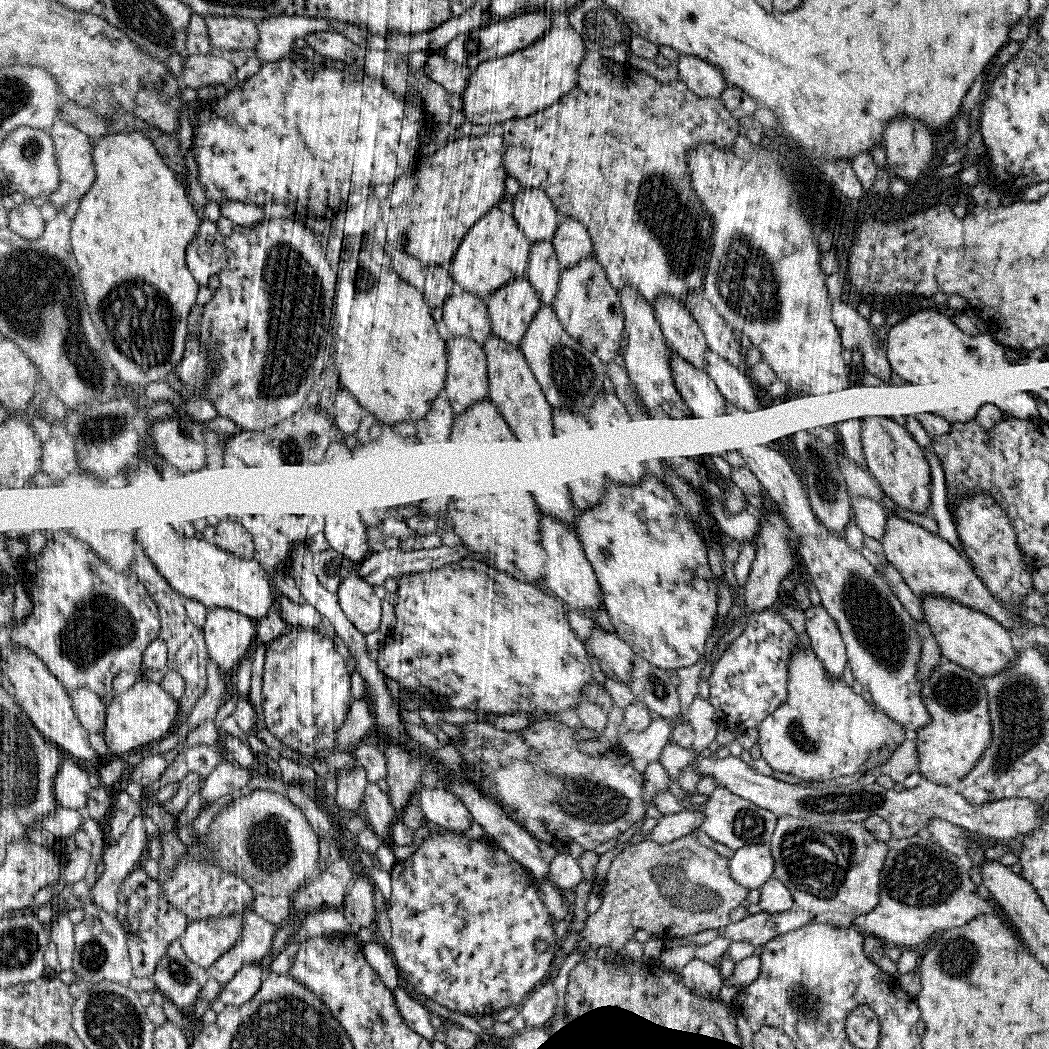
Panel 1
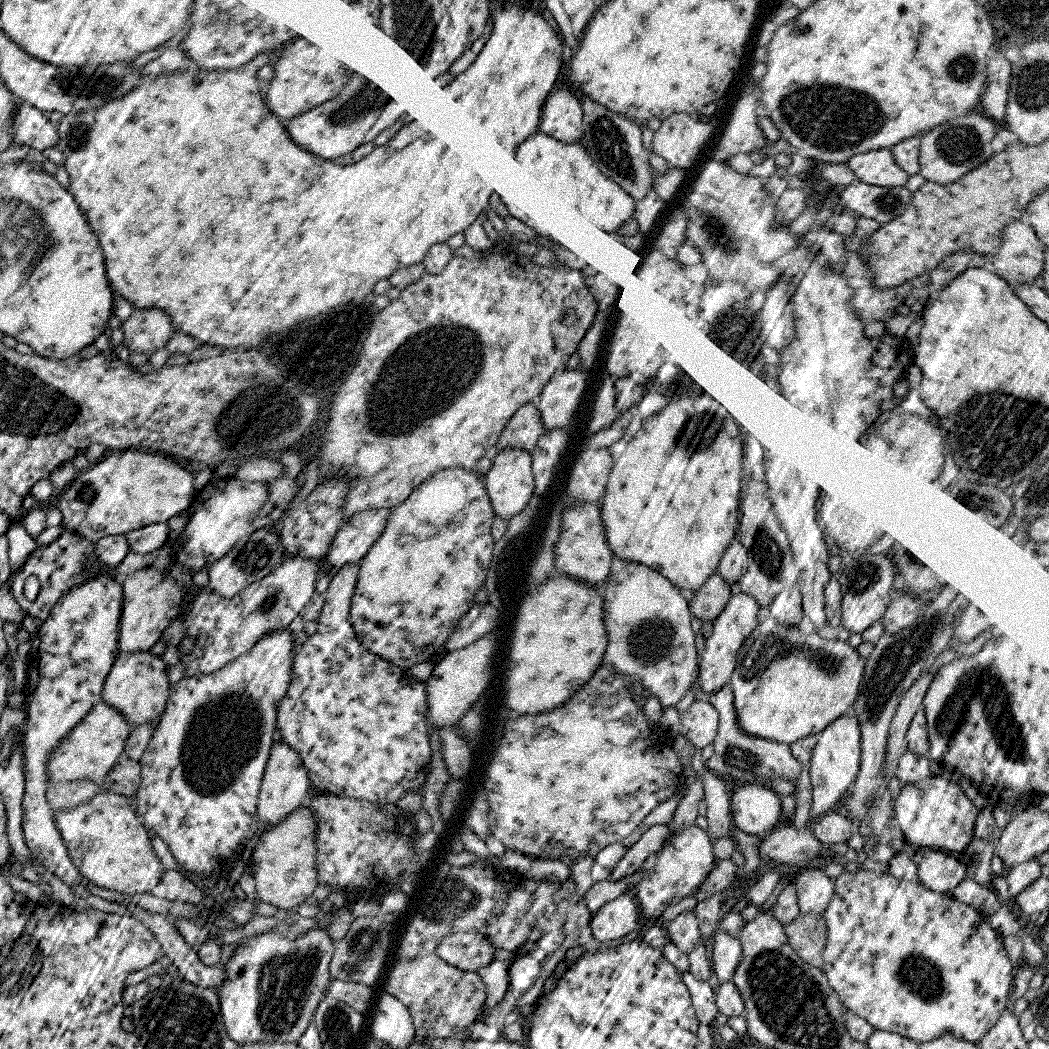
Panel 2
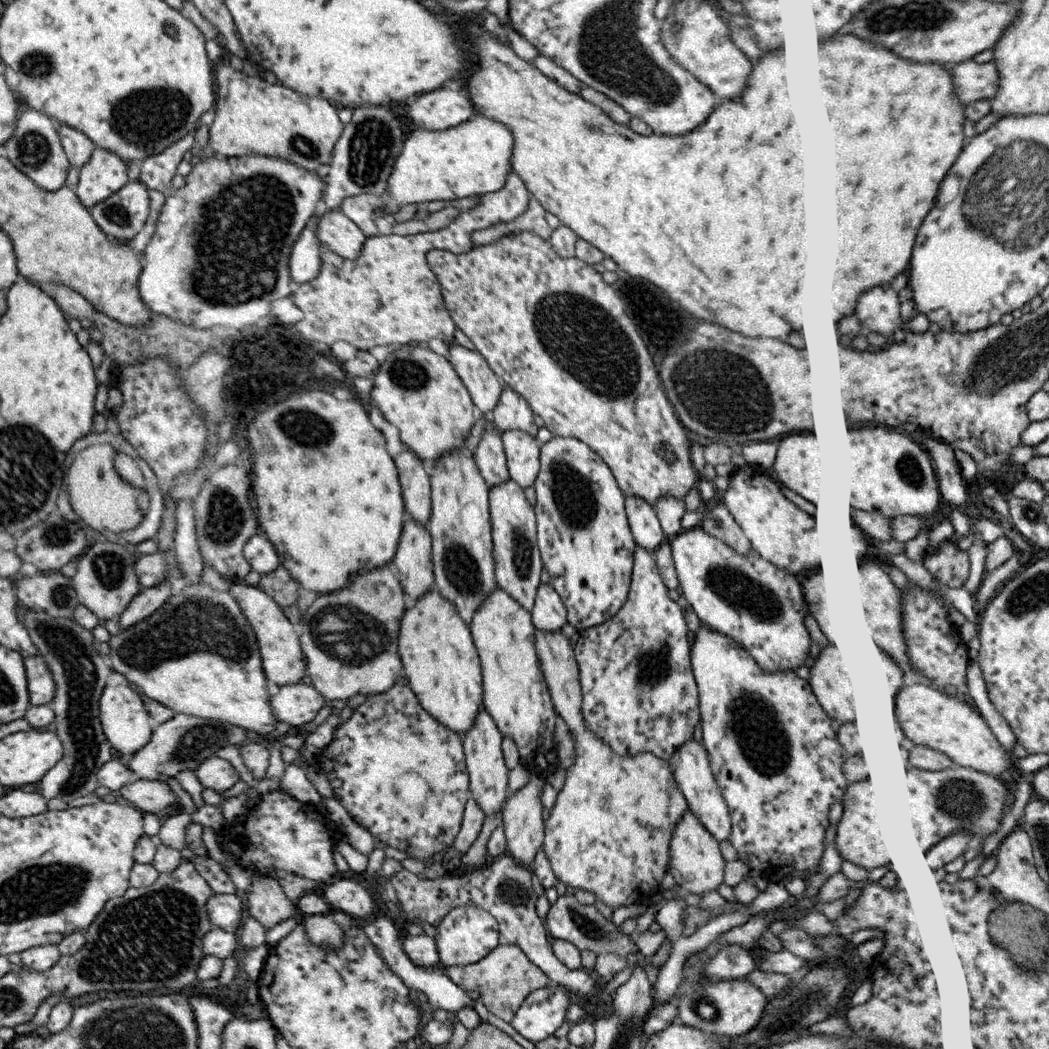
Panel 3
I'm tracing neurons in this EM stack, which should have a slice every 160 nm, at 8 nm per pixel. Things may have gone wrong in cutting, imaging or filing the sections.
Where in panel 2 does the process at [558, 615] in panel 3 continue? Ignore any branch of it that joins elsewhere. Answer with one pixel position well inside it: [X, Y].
[482, 620]

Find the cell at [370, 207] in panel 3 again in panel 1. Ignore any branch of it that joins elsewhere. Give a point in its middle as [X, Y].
[454, 77]

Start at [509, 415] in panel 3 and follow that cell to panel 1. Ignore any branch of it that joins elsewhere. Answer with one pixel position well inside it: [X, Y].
[570, 242]

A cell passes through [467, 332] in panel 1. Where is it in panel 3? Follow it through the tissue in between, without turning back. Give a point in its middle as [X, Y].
[418, 486]

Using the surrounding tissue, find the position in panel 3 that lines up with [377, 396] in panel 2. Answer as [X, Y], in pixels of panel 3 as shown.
[627, 364]

